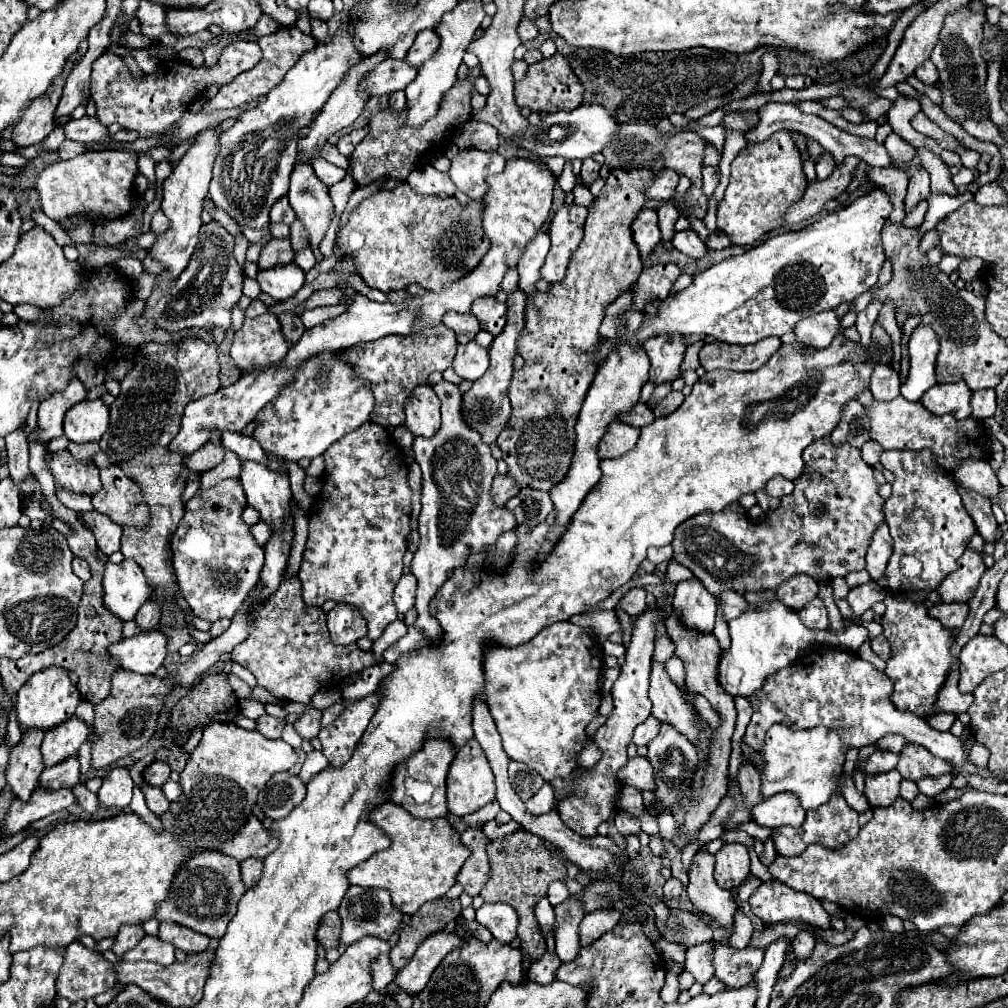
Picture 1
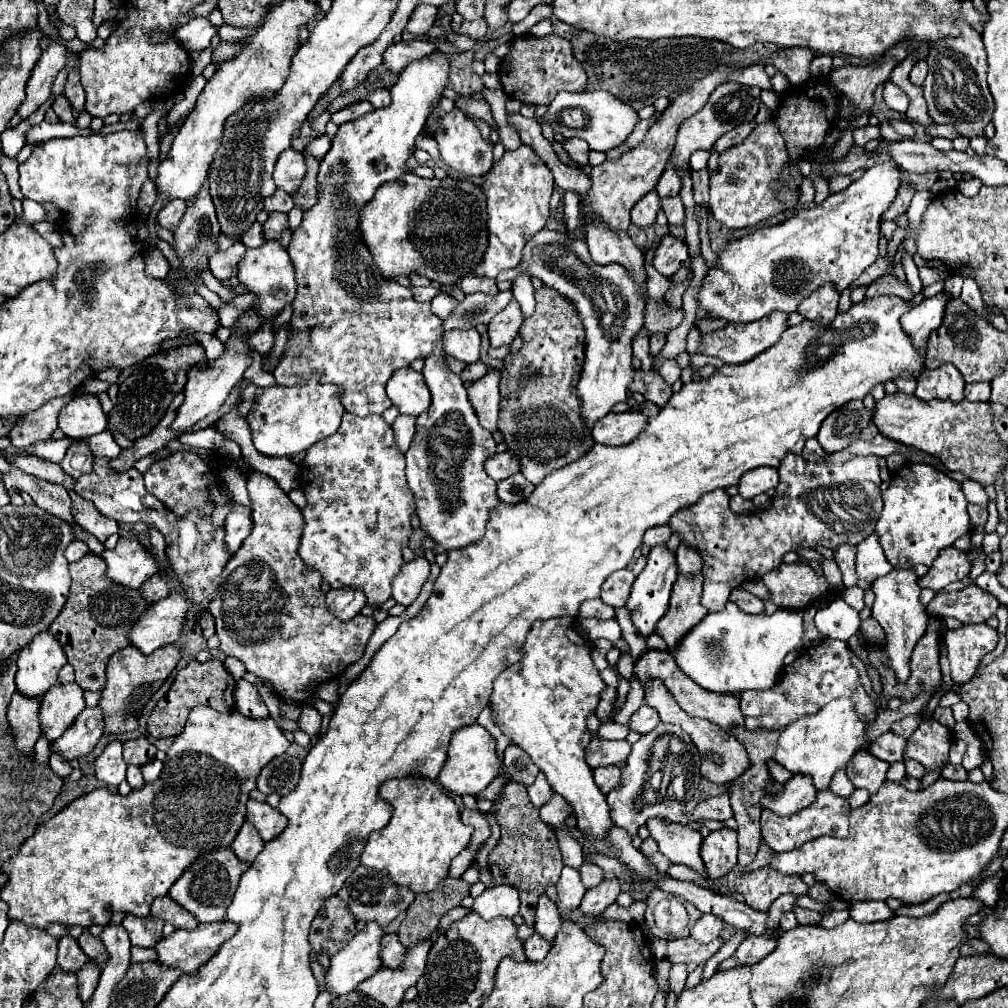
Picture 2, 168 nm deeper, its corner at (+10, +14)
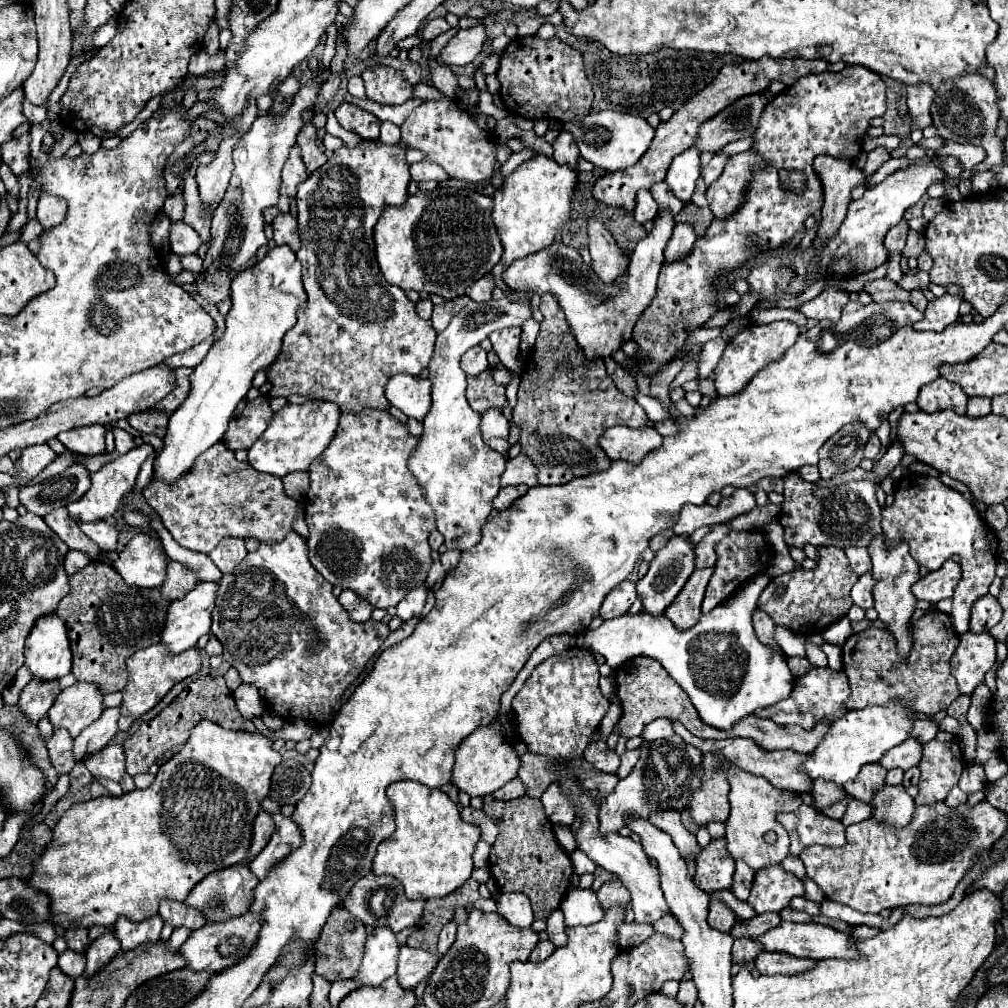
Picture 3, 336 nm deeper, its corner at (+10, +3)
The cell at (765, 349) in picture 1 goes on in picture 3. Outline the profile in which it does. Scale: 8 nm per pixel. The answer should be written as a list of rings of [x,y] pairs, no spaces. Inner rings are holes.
[[[774,321],[770,325],[748,325],[726,345],[722,359],[718,361],[718,367],[714,369],[716,373],[714,383],[716,383],[718,395],[728,397],[742,391],[760,369],[764,369],[768,363],[776,359],[782,359],[782,355],[792,347],[798,335],[800,335],[798,325],[790,321]]]

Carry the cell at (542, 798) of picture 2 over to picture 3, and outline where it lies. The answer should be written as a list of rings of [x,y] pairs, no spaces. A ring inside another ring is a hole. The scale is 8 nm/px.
[[[552,783],[544,795],[540,797],[544,809],[546,809],[546,817],[552,823],[560,823],[560,825],[572,825],[576,821],[574,815],[574,807],[570,807],[570,801],[566,799],[566,795],[560,791],[558,783]]]

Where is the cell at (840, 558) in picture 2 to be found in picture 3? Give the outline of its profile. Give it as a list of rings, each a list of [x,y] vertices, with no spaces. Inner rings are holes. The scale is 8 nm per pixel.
[[[850,547],[850,549],[846,549],[846,555],[848,555],[848,559],[850,559],[852,569],[854,569],[858,575],[864,575],[864,573],[870,571],[870,555],[868,555],[868,549]]]

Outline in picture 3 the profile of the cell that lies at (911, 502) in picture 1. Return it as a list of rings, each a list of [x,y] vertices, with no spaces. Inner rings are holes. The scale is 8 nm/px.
[[[908,475],[897,484],[894,503],[882,509],[882,529],[886,541],[890,545],[908,541],[910,555],[918,561],[918,565],[924,565],[930,571],[938,569],[952,555],[962,557],[962,578],[954,589],[950,613],[956,633],[962,635],[968,631],[970,607],[976,599],[988,593],[988,587],[996,577],[998,537],[978,515],[976,507],[958,491],[946,487],[938,477]]]

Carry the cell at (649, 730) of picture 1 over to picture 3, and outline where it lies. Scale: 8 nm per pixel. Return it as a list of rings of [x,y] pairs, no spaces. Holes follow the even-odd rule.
[[[656,719],[652,723],[648,723],[642,731],[642,737],[644,741],[652,743],[656,739],[668,739],[674,735],[674,729],[672,729],[672,721],[670,719]]]

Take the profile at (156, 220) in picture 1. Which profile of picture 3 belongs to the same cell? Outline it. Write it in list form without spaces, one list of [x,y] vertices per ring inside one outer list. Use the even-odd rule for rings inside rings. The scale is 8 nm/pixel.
[[[178,221],[178,223],[172,223],[172,229],[170,229],[170,245],[176,255],[188,255],[188,253],[198,253],[202,239],[190,225]]]

